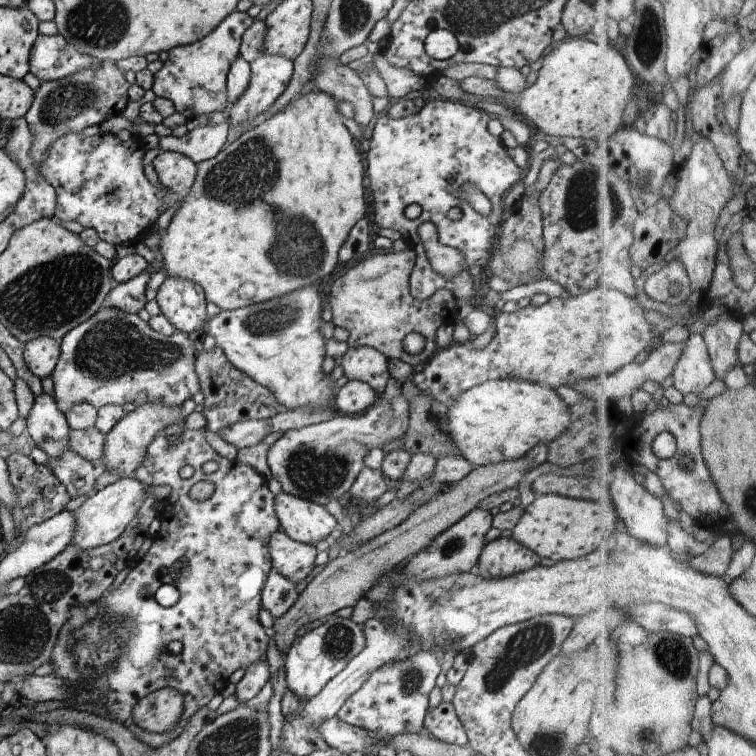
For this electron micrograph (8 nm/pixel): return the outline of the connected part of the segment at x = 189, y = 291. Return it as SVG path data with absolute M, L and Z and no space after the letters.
M169 276L154 297L161 313L178 331L190 334L205 328L207 298L200 284Z

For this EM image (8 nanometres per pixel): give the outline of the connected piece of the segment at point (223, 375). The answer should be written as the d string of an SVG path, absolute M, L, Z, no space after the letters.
M216 345L209 351L199 352L195 358L195 370L200 378L200 388L204 394L202 414L206 417L208 428L216 434L232 424L272 418L286 406L280 406L276 398L264 385L258 384L247 374L238 370L229 360L224 350Z

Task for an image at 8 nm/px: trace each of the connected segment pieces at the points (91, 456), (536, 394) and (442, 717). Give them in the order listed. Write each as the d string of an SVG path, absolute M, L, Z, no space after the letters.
M94 426L86 430L71 429L68 442L70 442L70 448L82 458L92 462L98 472L105 470L102 464L105 434L102 434L98 428Z
M500 379L484 382L464 392L448 408L450 436L460 448L460 455L474 467L522 458L538 444L549 445L554 442L572 426L570 406L560 398L556 390L532 381Z
M442 701L439 706L429 708L424 726L432 736L446 744L465 746L468 742L466 731L450 701Z

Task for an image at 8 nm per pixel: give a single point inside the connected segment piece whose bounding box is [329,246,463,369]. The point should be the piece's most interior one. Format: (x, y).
(372, 300)

